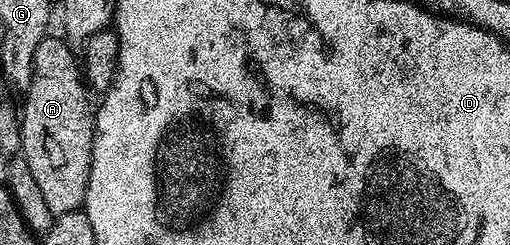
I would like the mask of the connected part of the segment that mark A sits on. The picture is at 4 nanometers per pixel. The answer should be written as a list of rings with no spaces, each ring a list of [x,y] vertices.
[[[48,34],[47,38],[37,45],[37,53],[33,53],[31,66],[31,84],[27,86],[23,103],[23,123],[21,119],[21,155],[26,159],[29,170],[33,172],[41,193],[45,193],[45,201],[55,215],[64,215],[70,211],[78,211],[83,207],[89,185],[89,169],[91,154],[95,148],[95,111],[89,88],[81,74],[81,63],[71,50],[72,44],[58,34]]]

